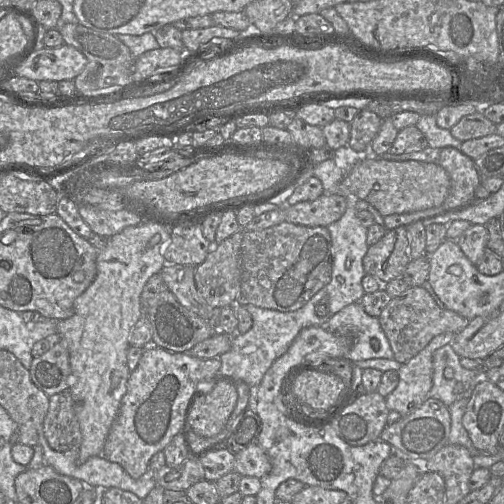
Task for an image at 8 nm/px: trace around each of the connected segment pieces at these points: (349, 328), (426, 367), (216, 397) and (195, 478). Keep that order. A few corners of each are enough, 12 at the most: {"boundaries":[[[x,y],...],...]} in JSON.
{"boundaries":[[[359,302],[322,327],[354,338],[352,361],[394,359],[379,319]],[[452,332],[435,336],[398,370],[385,397],[389,411],[406,416],[429,398],[433,354]],[[221,378],[195,395],[186,416],[194,433],[222,431],[237,384]],[[199,459],[164,465],[154,475],[163,489],[186,490],[204,479]]]}

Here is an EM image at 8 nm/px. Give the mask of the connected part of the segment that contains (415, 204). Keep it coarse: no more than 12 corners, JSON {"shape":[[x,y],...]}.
{"shape":[[368,151],[336,194],[384,217],[438,207],[449,175],[438,163]]}

